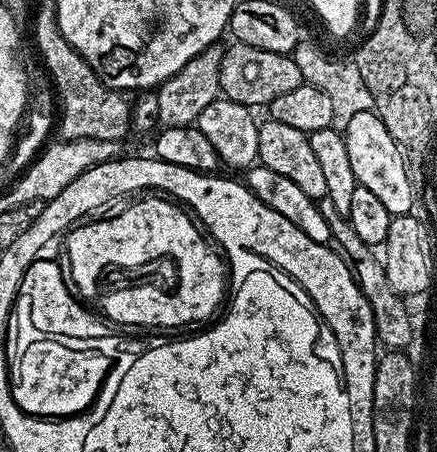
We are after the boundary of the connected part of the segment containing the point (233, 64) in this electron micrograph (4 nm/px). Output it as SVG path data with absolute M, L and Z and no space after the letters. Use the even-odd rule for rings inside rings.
M236 41L230 44L225 47L223 61L219 65L219 85L224 98L250 109L265 109L271 101L275 101L275 97L283 97L283 93L299 89L302 77L292 54L271 53L267 49L255 49L255 45Z

